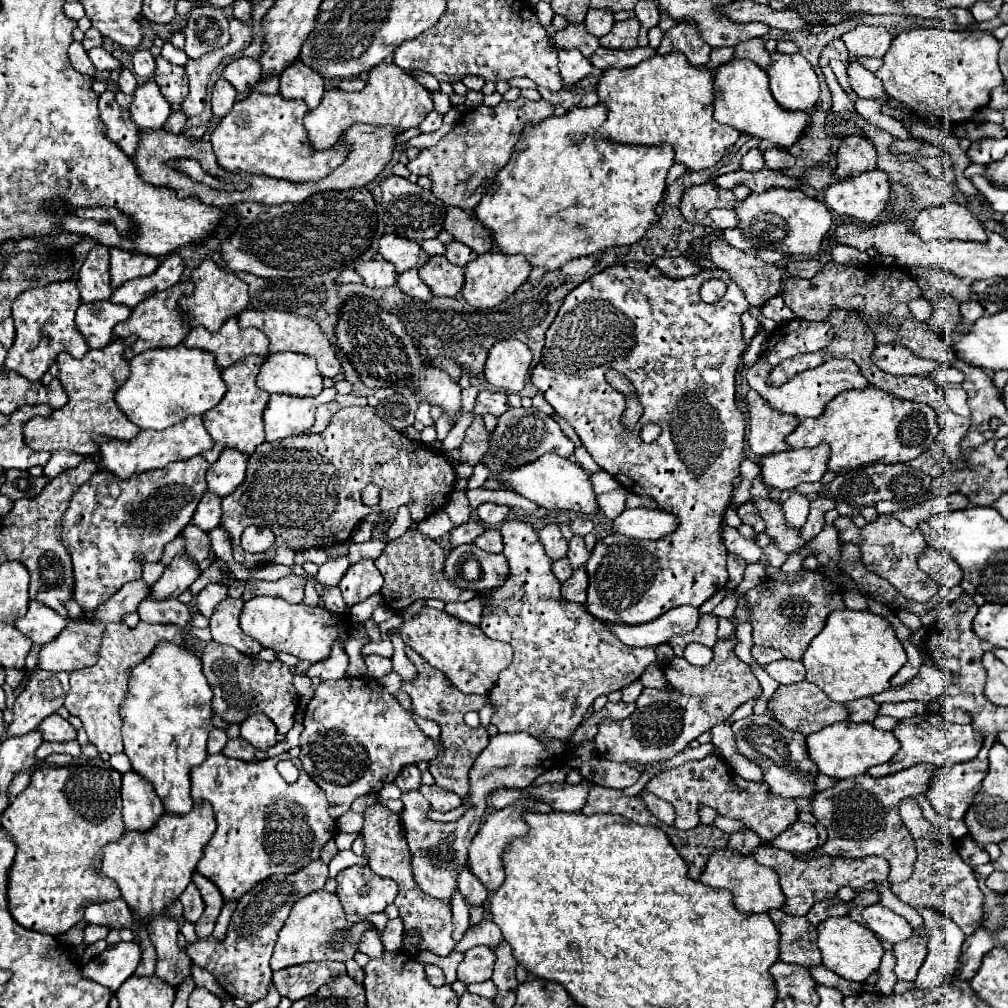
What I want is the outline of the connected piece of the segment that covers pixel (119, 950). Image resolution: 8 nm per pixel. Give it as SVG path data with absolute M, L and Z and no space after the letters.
M120 942L116 946L108 946L100 956L82 966L82 976L96 980L110 990L118 990L122 982L134 974L140 958L142 950L138 942Z

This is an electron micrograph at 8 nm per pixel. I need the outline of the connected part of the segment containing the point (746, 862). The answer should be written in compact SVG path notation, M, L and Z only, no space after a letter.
M722 848L722 850L714 852L714 856L706 862L700 882L708 884L712 888L730 890L734 896L734 906L746 914L768 912L770 908L782 908L782 904L784 904L784 894L780 890L778 874L772 868L758 864L752 856L742 856L740 852L734 852L730 848Z

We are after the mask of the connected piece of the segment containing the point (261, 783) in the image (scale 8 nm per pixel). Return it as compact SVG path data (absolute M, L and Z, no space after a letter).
M210 754L200 766L192 768L192 800L194 804L212 804L216 818L216 832L206 844L196 872L212 880L220 888L226 902L238 900L252 886L274 874L292 874L308 866L320 856L320 848L336 834L336 822L328 814L328 800L322 788L318 788L318 784L314 784L314 780L304 772L298 758L294 758L294 764L300 770L300 776L296 782L288 784L276 770L280 760L282 756L266 758L262 762L240 762L224 754Z

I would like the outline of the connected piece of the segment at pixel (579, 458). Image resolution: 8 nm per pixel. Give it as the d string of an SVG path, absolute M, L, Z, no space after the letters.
M580 444L580 446L576 446L576 450L574 450L574 458L576 458L576 462L584 468L584 470L588 470L588 472L598 472L600 468L598 468L598 464L588 456L588 450Z

